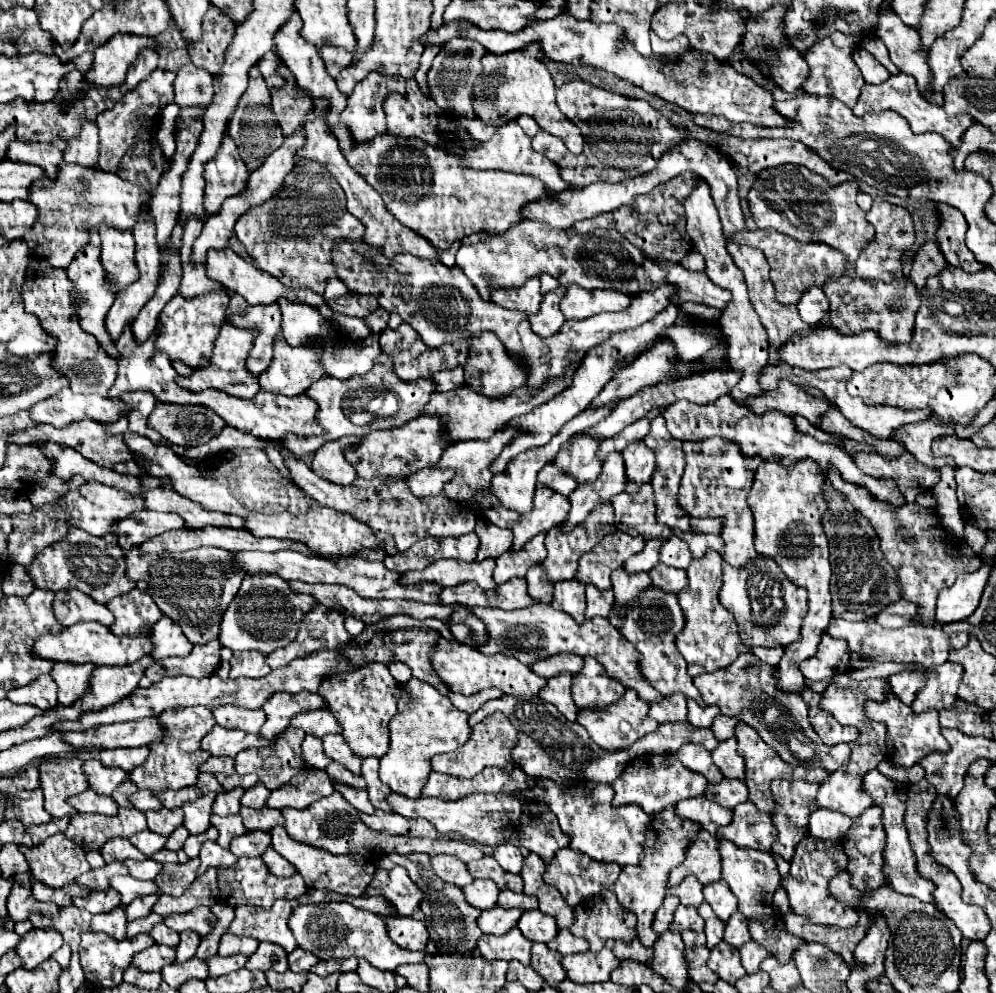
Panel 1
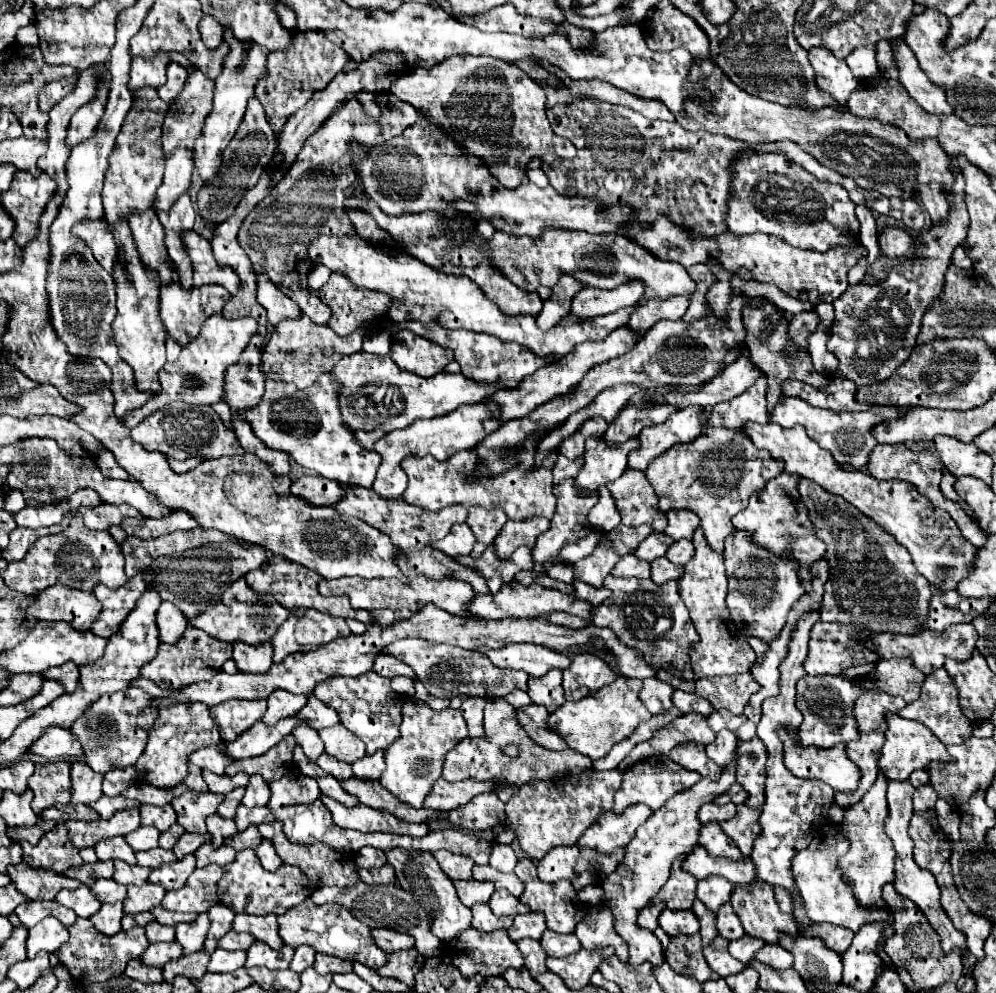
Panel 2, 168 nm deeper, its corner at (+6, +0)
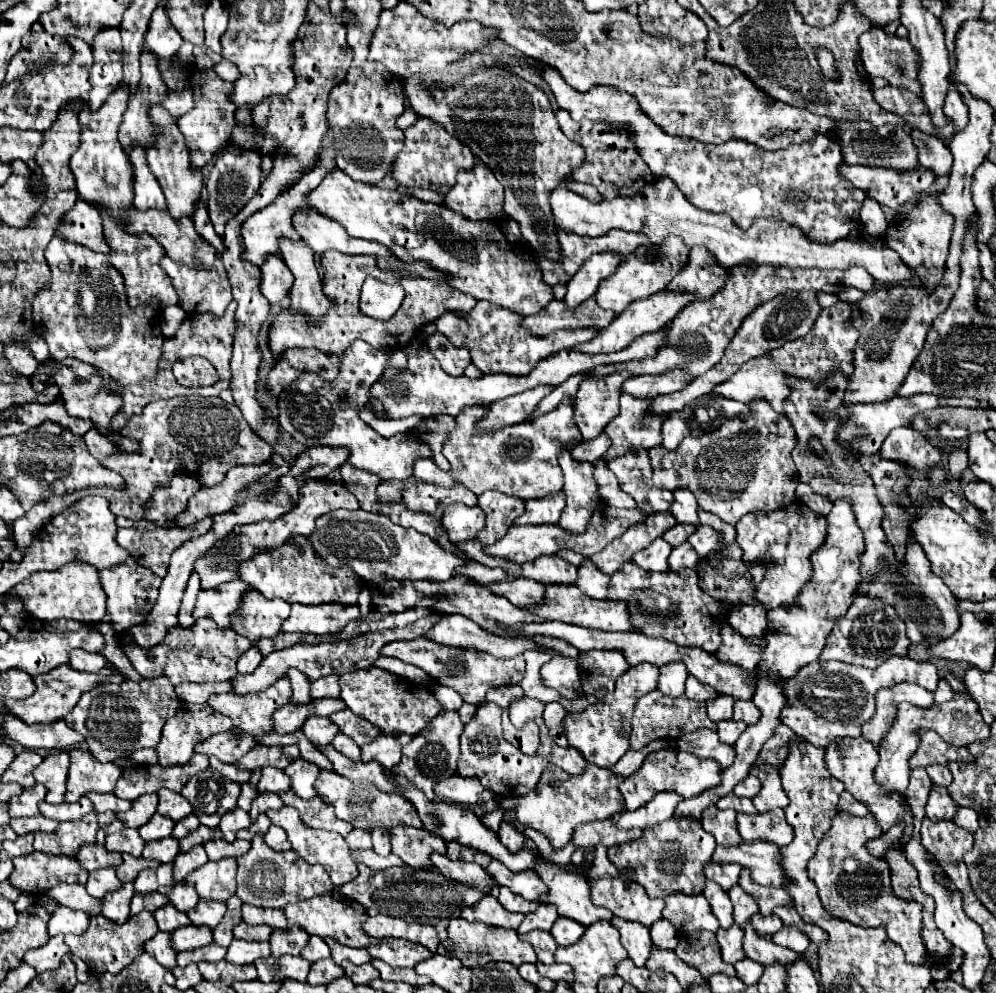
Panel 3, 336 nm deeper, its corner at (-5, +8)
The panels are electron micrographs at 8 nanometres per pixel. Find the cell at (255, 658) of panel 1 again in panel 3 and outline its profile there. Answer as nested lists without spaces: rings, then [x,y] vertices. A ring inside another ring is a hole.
[[[251,590],[245,594],[243,606],[233,614],[231,628],[251,642],[257,642],[261,638],[275,638],[287,616],[289,604],[285,600],[267,600],[261,592]]]

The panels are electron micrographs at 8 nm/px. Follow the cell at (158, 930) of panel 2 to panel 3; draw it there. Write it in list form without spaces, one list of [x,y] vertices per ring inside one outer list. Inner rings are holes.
[[[167,904],[161,910],[153,912],[153,916],[155,916],[161,932],[173,932],[177,928],[183,928],[183,926],[189,926],[191,924],[189,918],[187,918],[187,914],[175,910],[171,904]]]

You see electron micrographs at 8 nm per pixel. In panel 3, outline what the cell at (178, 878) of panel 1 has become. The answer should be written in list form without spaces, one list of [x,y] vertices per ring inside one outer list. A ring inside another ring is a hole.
[[[201,844],[193,846],[189,852],[181,852],[173,860],[173,878],[175,878],[175,882],[183,882],[189,872],[197,870],[205,862],[207,862],[207,854],[205,854],[205,850],[203,850]]]

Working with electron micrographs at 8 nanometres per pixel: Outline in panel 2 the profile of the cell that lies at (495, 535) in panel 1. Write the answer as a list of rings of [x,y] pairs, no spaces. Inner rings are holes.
[[[486,508],[468,510],[466,522],[476,536],[476,546],[472,550],[474,558],[480,556],[484,552],[484,548],[494,542],[494,538],[498,536],[498,530],[502,530],[506,520],[508,520],[508,516],[504,514],[504,510],[498,510],[498,508],[496,510],[486,510]]]

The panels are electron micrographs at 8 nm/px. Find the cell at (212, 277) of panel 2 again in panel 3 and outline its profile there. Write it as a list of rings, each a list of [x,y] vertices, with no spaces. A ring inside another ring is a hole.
[[[131,210],[127,214],[127,224],[129,224],[129,232],[133,232],[133,234],[141,234],[141,232],[151,234],[165,248],[167,256],[173,258],[175,262],[181,262],[181,264],[193,266],[193,268],[209,268],[217,260],[217,250],[213,250],[213,246],[209,246],[209,242],[205,242],[197,234],[191,218],[181,218],[177,222],[177,220],[173,220],[169,216],[169,212],[159,212],[159,210],[139,212],[139,210]]]

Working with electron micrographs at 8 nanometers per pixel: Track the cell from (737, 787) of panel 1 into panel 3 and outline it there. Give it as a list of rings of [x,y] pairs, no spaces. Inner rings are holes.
[[[749,774],[743,782],[739,782],[735,788],[733,788],[733,794],[735,796],[745,796],[745,798],[753,798],[757,792],[761,790],[761,782],[755,774]]]

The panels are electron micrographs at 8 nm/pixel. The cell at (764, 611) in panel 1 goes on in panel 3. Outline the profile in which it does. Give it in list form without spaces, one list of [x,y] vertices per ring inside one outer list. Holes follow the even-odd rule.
[[[793,502],[769,514],[745,514],[735,528],[737,544],[753,578],[753,602],[765,612],[777,606],[793,606],[797,594],[801,594],[801,588],[809,584],[809,576],[813,574],[811,554],[825,542],[827,520],[803,502]]]

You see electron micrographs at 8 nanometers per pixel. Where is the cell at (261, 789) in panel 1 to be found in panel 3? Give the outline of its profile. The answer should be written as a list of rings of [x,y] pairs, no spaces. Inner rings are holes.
[[[263,768],[261,770],[261,780],[257,784],[257,790],[259,792],[275,792],[275,794],[281,794],[285,790],[289,790],[291,782],[289,782],[289,776],[285,776],[283,770],[277,770],[277,768]]]

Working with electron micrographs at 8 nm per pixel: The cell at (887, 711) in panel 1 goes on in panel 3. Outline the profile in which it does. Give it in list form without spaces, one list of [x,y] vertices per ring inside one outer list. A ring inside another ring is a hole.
[[[923,730],[919,734],[919,738],[921,738],[919,748],[909,758],[911,768],[921,768],[921,766],[929,766],[929,764],[945,764],[951,760],[961,760],[961,762],[974,760],[967,748],[949,746],[935,730]]]

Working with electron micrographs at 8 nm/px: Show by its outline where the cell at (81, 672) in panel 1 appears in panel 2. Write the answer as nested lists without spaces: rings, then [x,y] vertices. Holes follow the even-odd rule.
[[[66,662],[66,664],[60,666],[60,668],[48,670],[44,678],[54,678],[56,682],[62,682],[62,684],[66,686],[66,692],[74,692],[76,686],[78,686],[80,674],[78,674],[78,666],[76,666],[74,662]]]

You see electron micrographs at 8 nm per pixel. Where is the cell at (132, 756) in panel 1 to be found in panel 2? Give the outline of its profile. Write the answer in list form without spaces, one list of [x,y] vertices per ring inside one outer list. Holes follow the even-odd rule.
[[[130,686],[124,692],[104,694],[96,702],[90,704],[88,710],[84,710],[82,718],[90,718],[84,728],[80,728],[80,720],[76,720],[70,728],[72,734],[82,744],[86,764],[100,774],[106,774],[114,768],[126,768],[136,764],[140,754],[144,752],[148,730],[154,726],[154,720],[158,718],[158,708],[152,706],[154,696],[146,694],[140,688]],[[94,718],[94,720],[92,720]]]

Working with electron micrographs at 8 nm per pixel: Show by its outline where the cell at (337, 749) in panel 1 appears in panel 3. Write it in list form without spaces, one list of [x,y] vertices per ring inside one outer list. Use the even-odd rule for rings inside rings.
[[[345,708],[341,712],[333,712],[329,716],[329,720],[339,728],[341,734],[355,740],[357,746],[365,746],[365,744],[373,742],[373,738],[377,738],[377,734],[379,734],[377,730],[371,728],[369,722],[365,722],[363,718],[357,718],[357,714],[353,714],[349,708]]]

